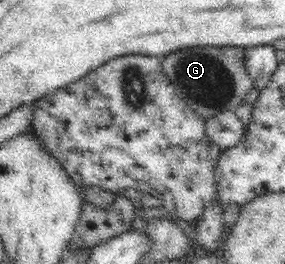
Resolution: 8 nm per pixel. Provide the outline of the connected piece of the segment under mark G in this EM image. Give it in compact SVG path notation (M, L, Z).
M192 46L160 57L167 79L178 96L201 118L214 118L225 111L234 111L252 93L252 75L246 65L246 47Z

